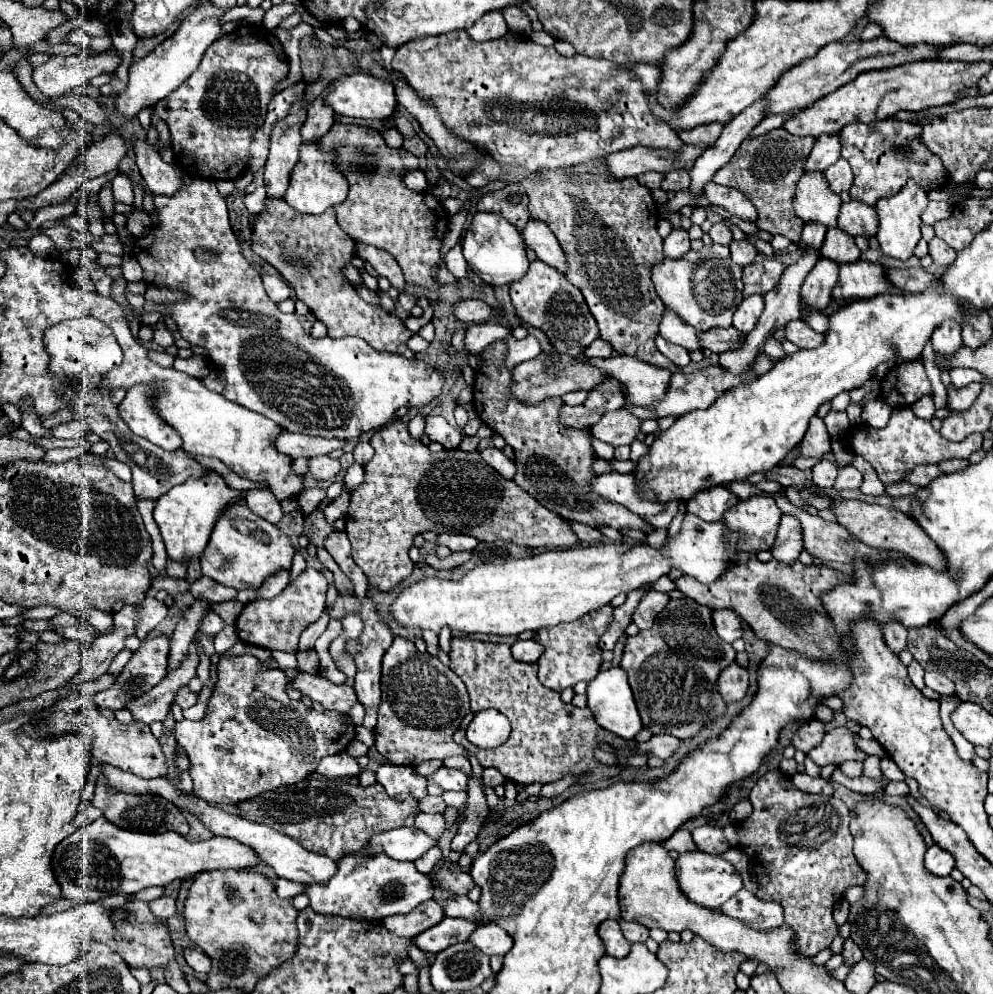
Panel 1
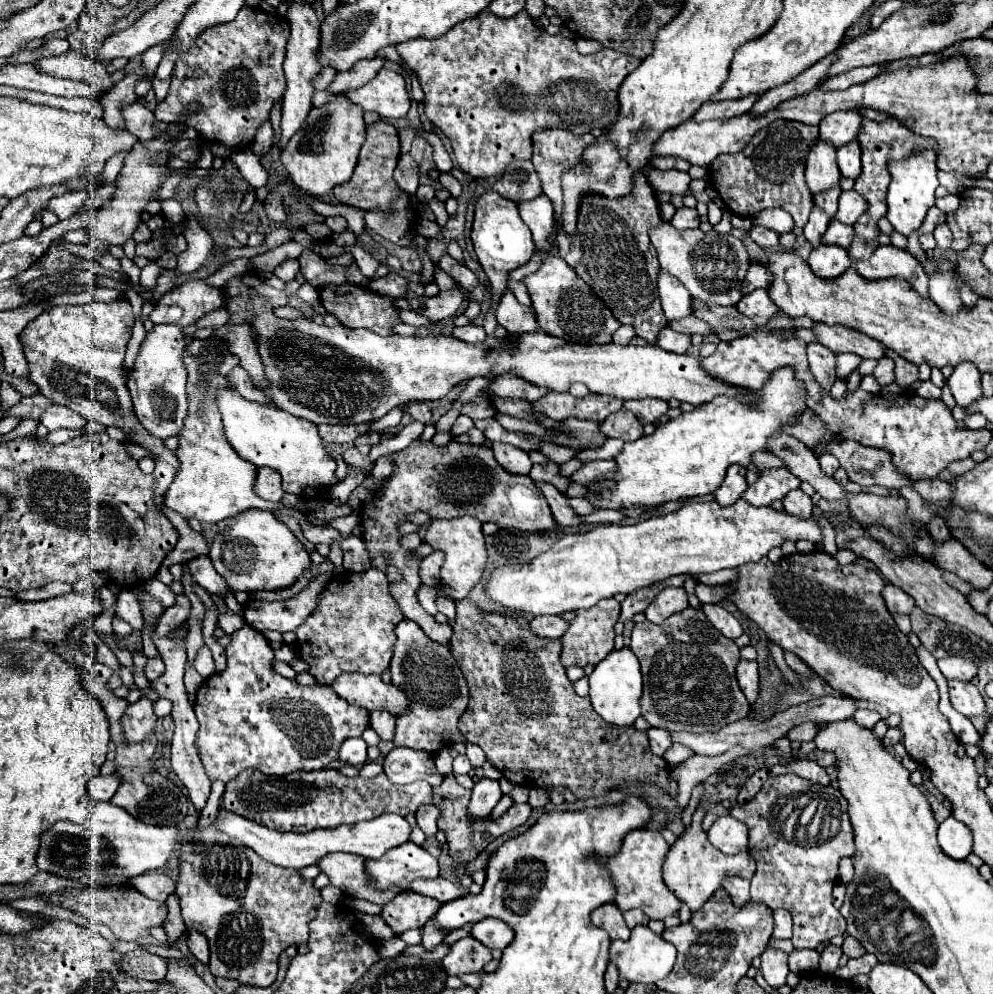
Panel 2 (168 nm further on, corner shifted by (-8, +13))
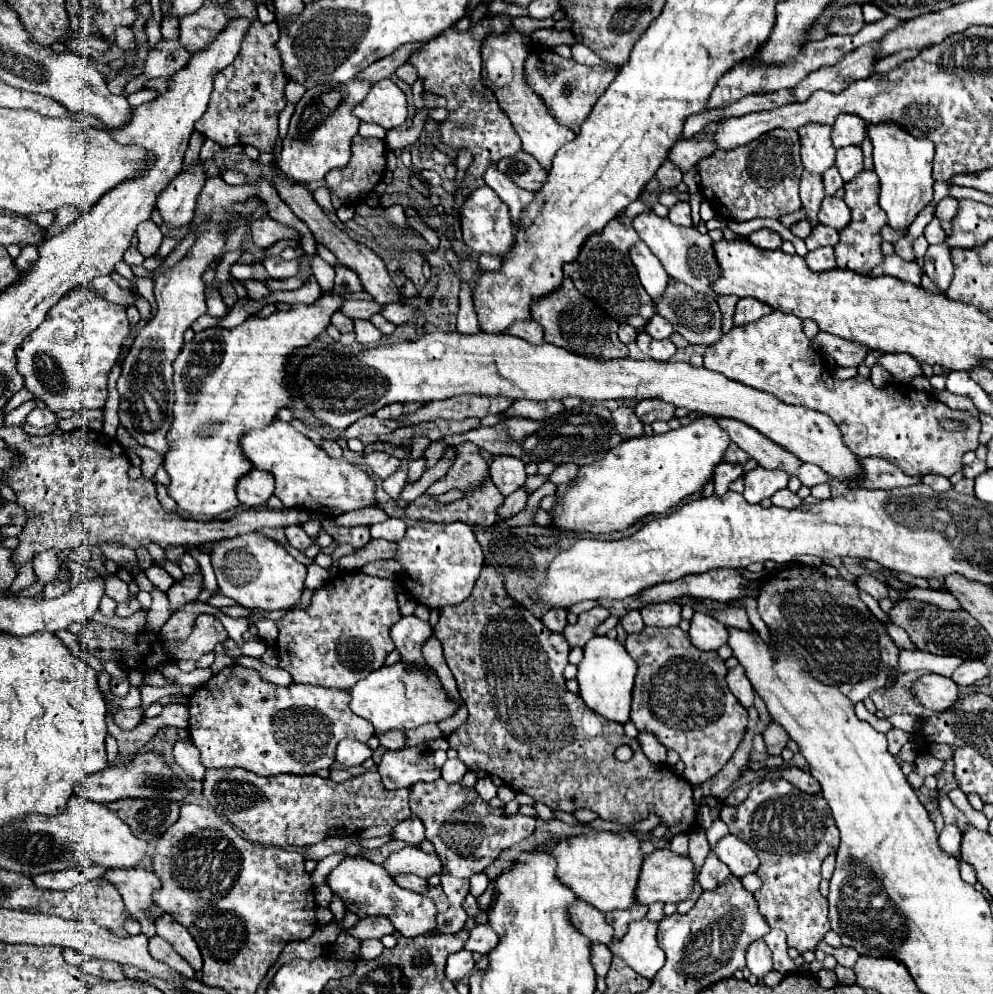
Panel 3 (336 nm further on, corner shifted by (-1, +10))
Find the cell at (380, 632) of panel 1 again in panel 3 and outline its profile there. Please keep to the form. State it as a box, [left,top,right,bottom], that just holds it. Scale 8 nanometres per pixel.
[278,571,400,689]

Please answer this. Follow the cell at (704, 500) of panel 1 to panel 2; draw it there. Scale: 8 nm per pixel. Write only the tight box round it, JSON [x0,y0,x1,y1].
[713,466,747,506]

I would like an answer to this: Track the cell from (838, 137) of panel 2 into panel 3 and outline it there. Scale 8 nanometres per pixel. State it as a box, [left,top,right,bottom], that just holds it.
[832,115,866,149]

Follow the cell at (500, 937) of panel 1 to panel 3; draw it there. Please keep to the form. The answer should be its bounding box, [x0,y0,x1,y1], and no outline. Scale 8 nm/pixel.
[464,923,498,955]

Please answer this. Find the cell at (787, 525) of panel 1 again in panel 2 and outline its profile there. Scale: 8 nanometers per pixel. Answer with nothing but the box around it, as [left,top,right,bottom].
[783,488,813,518]

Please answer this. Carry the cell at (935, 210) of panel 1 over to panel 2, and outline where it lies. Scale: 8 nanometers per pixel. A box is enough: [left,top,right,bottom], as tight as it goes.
[937,194,959,214]

